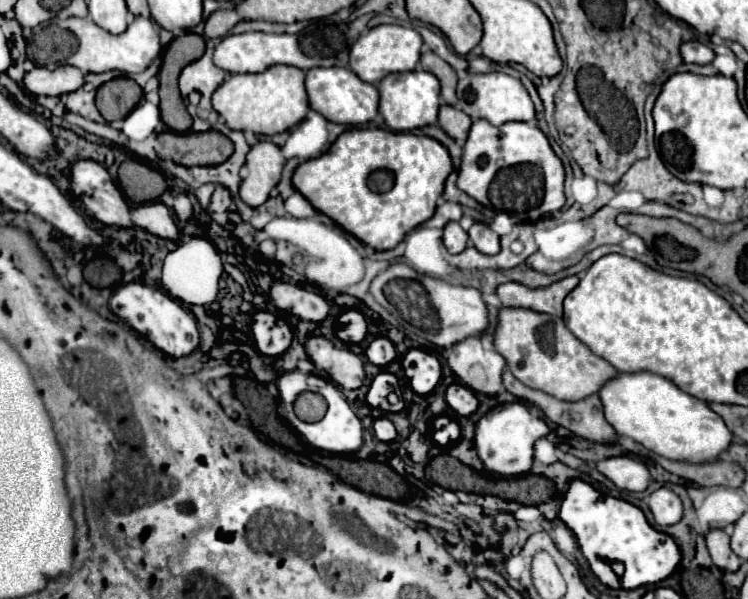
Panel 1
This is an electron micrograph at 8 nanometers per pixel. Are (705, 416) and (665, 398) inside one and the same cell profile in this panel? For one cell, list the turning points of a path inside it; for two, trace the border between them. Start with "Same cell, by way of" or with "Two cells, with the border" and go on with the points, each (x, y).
Same cell, by way of (696, 415)

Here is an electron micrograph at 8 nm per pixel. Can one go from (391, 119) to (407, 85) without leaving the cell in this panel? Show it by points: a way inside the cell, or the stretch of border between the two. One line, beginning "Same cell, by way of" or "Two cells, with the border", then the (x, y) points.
Same cell, by way of (406, 102)

